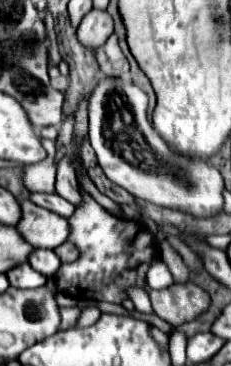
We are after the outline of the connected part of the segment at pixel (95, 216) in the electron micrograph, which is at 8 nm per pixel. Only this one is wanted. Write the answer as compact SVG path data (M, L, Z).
M81 185L79 193L81 203L75 207L75 213L69 219L71 225L69 241L79 247L81 257L75 263L63 263L59 267L55 275L57 289L75 299L121 303L127 297L125 289L129 285L143 287L147 267L151 265L157 253L157 245L153 237L145 231L141 221L121 219L107 213Z

